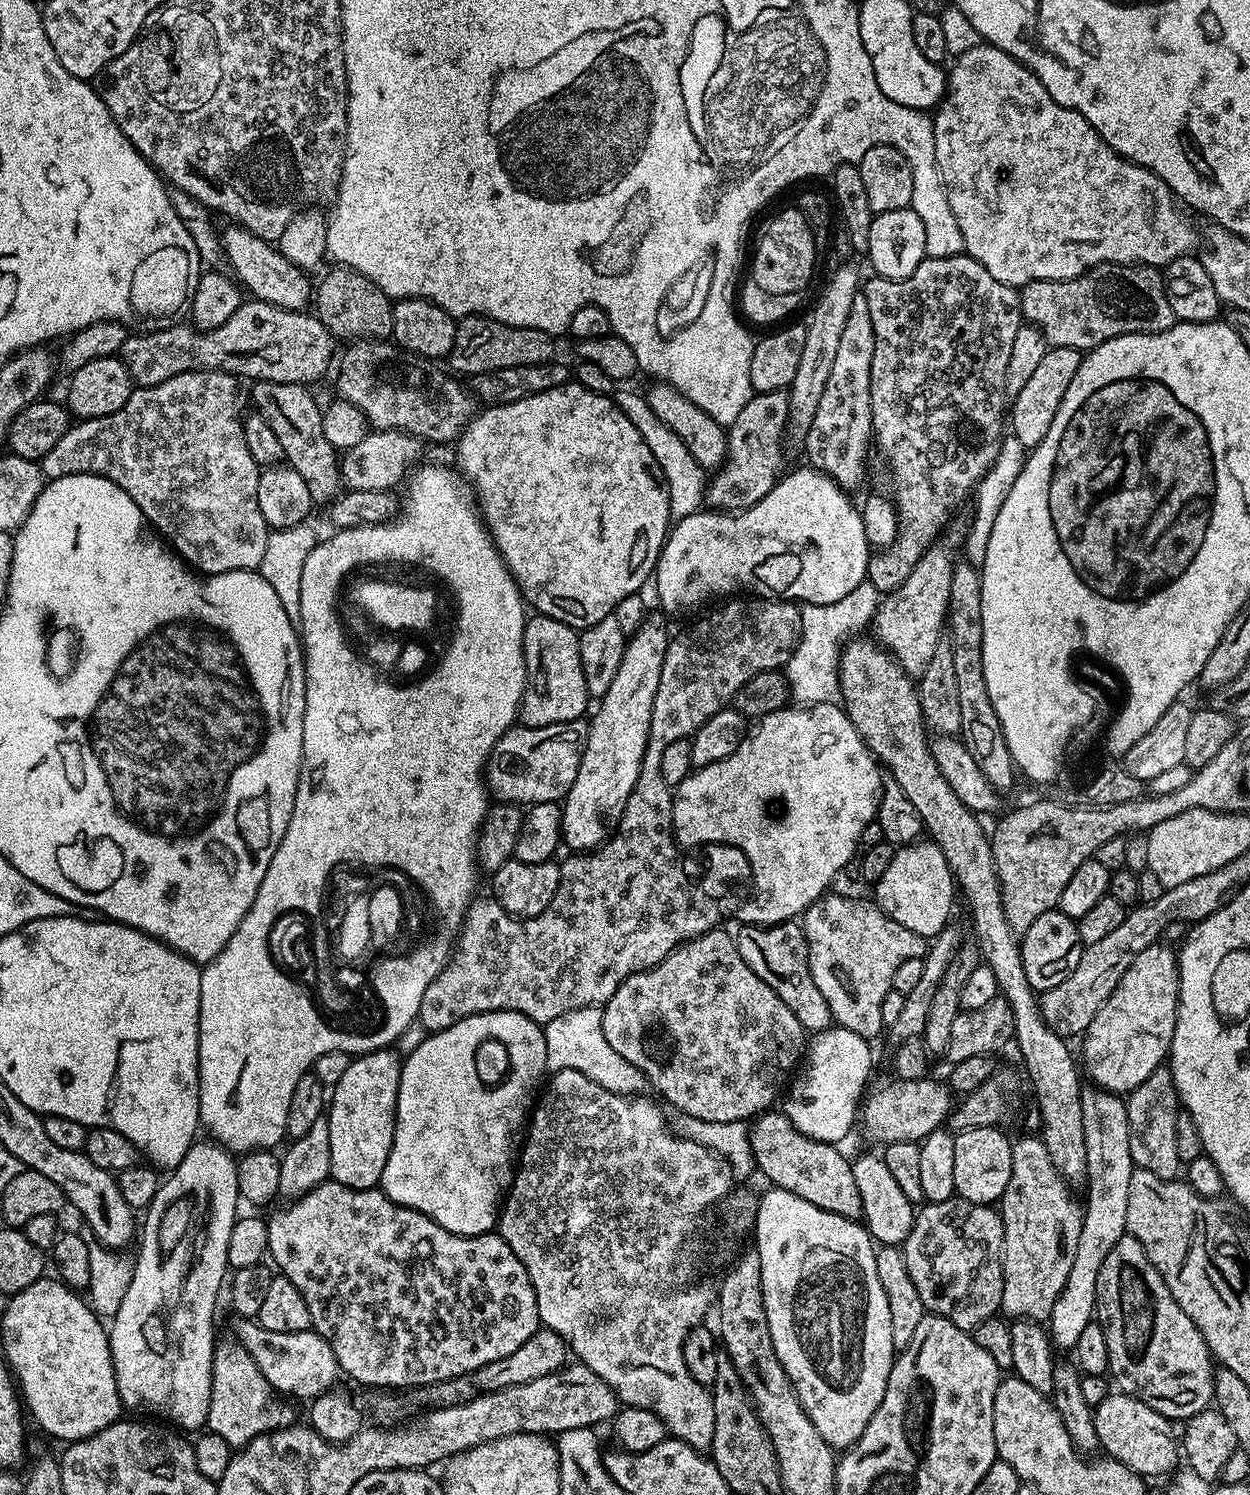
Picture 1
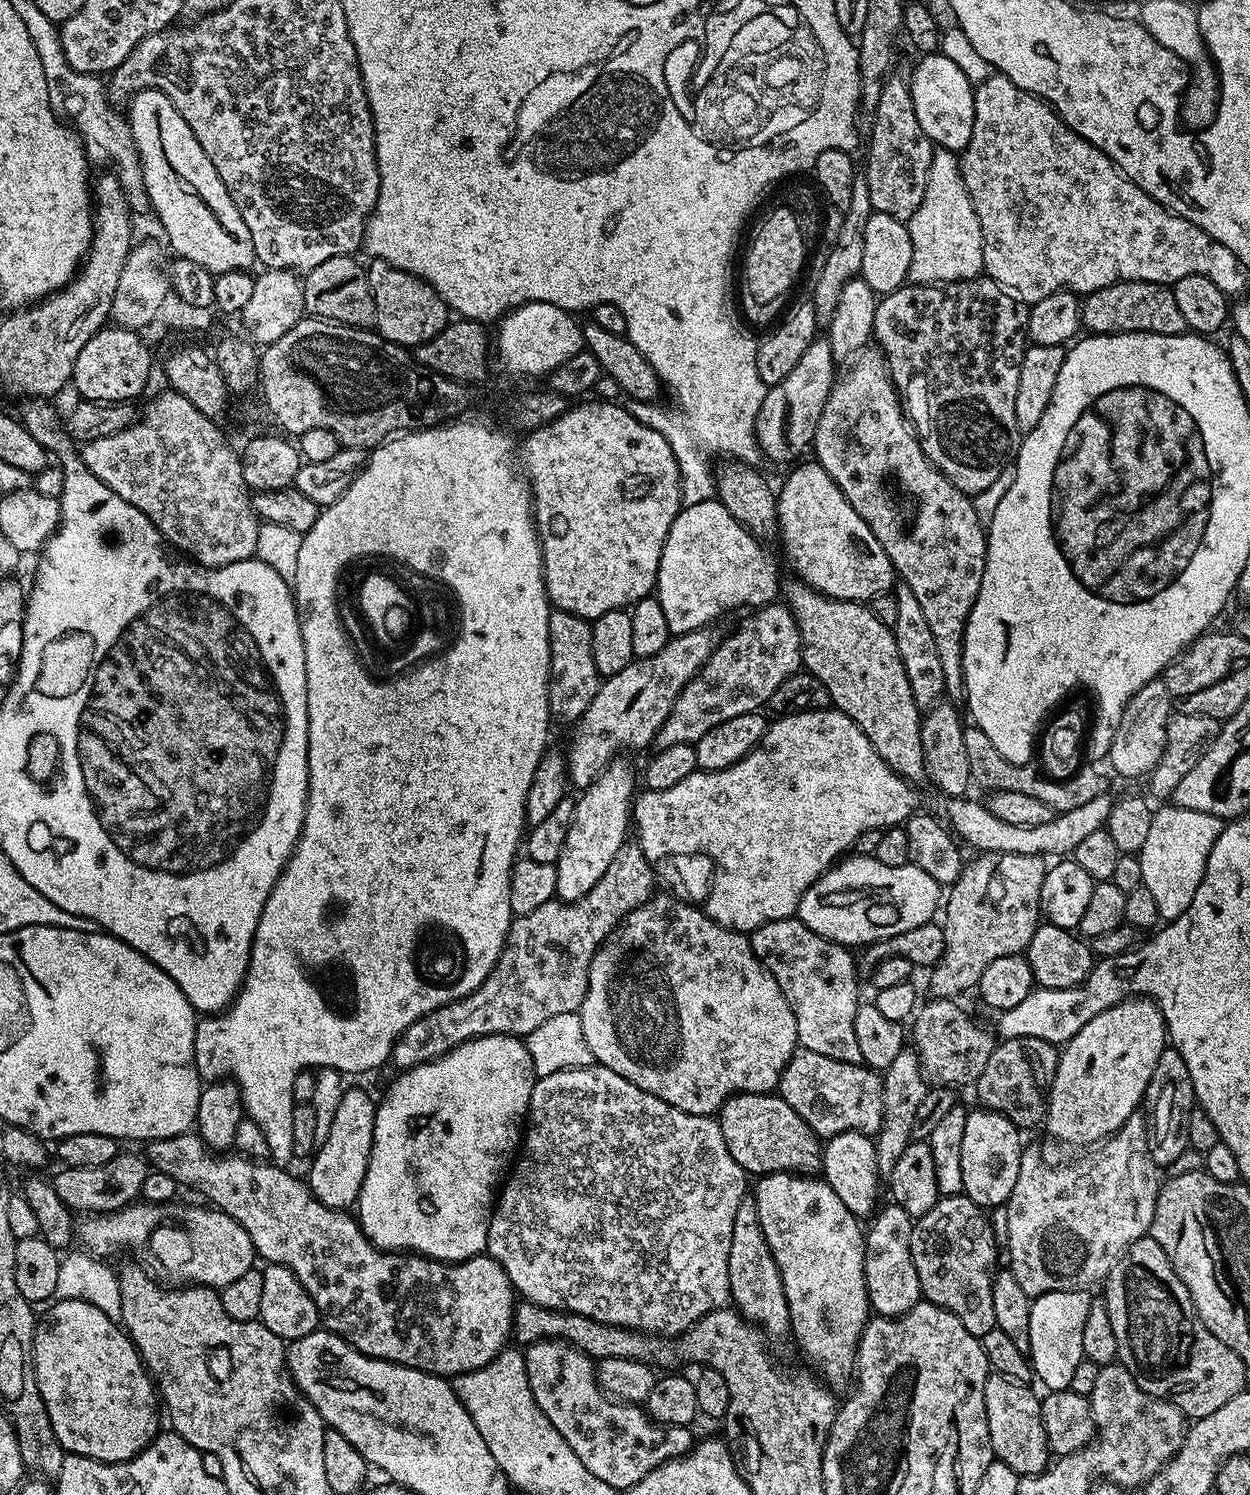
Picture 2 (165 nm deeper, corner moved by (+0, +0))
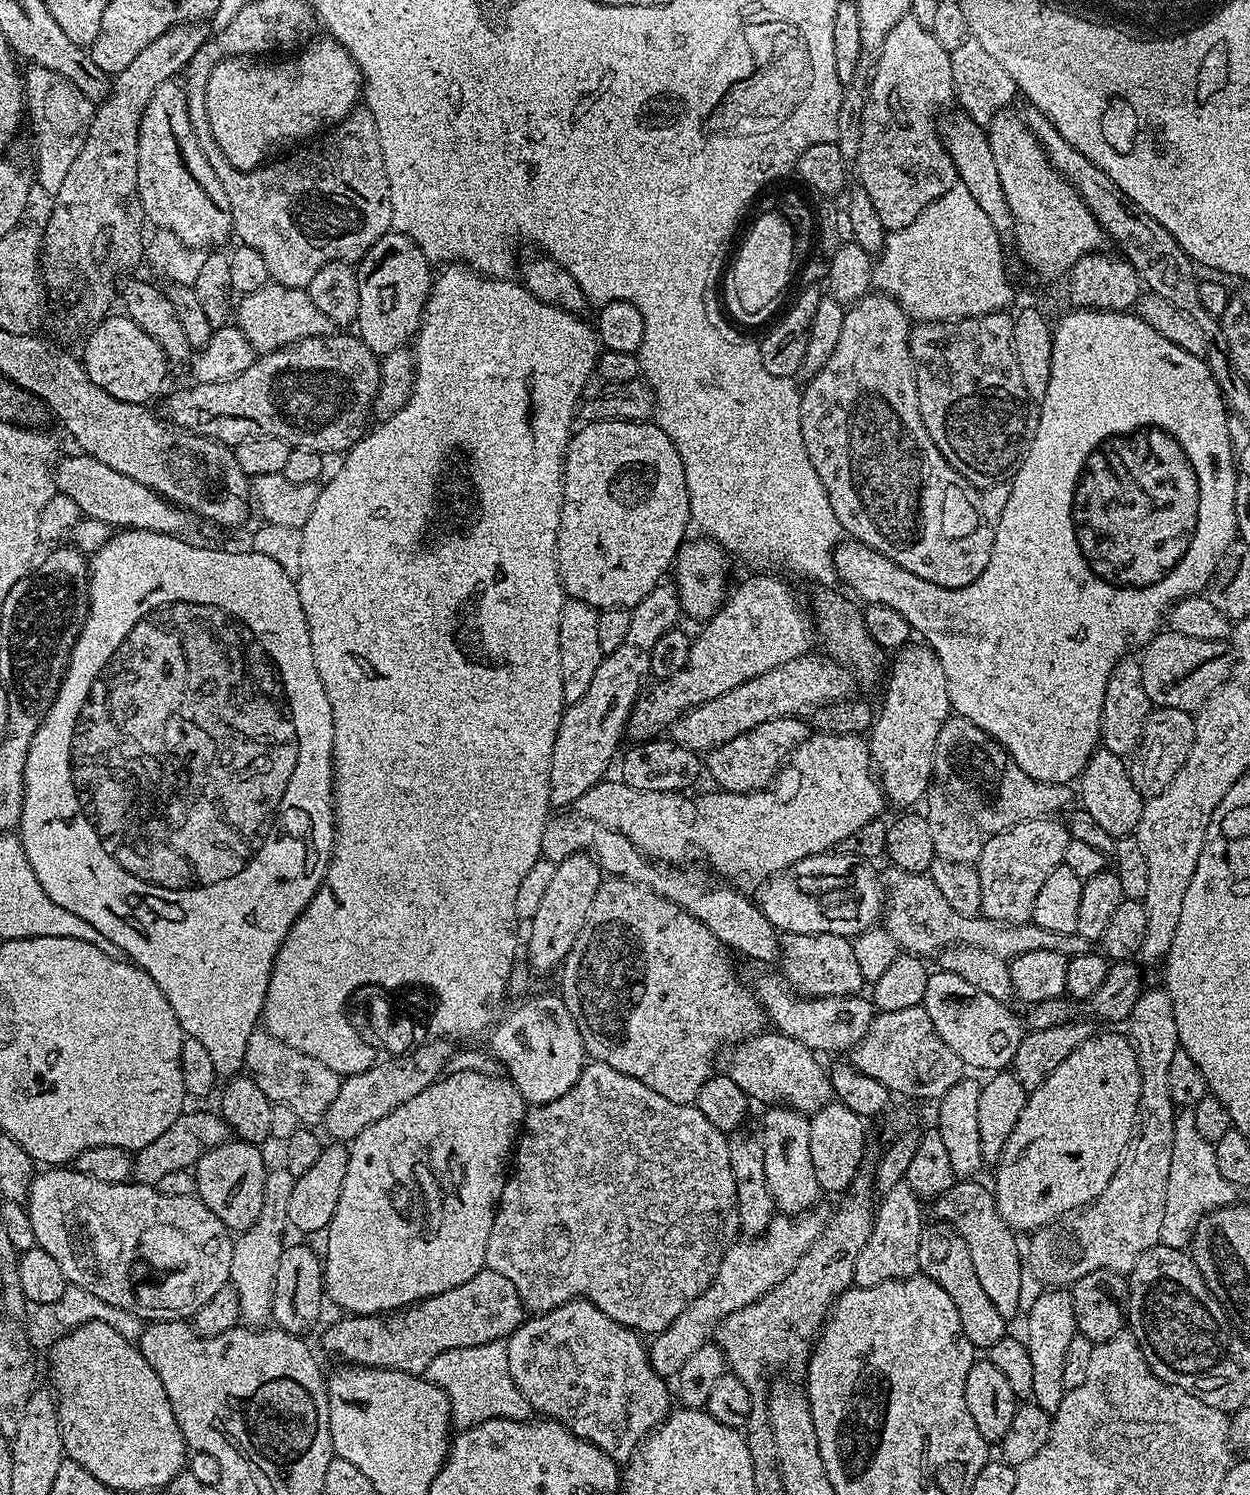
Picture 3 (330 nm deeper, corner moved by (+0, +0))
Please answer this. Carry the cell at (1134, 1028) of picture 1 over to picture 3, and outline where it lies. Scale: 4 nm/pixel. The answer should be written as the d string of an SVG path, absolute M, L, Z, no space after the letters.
M1123 1031L1120 1032L1104 1032L1101 1036L1100 1033L1094 1034L1086 1042L1082 1042L1082 1046L1074 1049L1064 1059L1062 1066L1058 1066L1058 1070L1054 1070L1054 1074L1050 1074L1050 1078L1046 1078L1046 1082L1042 1082L1042 1086L1029 1091L1026 1106L1022 1110L1022 1114L1018 1114L1018 1122L1014 1126L1014 1130L1011 1131L1010 1138L1006 1138L1006 1146L1002 1150L999 1160L994 1164L994 1168L996 1168L996 1188L994 1187L996 1209L1013 1232L1031 1234L1038 1228L1054 1224L1069 1214L1075 1214L1080 1209L1087 1208L1092 1201L1099 1198L1102 1190L1106 1190L1110 1178L1114 1178L1114 1170L1119 1166L1120 1159L1124 1156L1124 1151L1127 1150L1134 1135L1140 1111L1140 1071L1136 1061L1136 1051L1132 1049L1131 1039Z

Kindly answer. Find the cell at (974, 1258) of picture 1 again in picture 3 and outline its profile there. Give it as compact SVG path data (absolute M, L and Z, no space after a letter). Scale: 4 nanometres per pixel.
M932 1222L925 1227L922 1242L918 1242L918 1262L920 1272L938 1282L938 1286L950 1294L954 1306L958 1306L962 1330L973 1348L986 1350L1006 1335L1006 1318L998 1314L994 1302L990 1302L986 1290L982 1290L982 1282L978 1282L978 1270L974 1270L974 1258L970 1258L970 1246L966 1246L964 1239L950 1225Z

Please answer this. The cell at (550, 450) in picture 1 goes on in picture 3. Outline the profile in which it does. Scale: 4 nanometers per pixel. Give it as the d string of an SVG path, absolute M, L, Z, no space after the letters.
M594 421L577 427L568 441L568 453L564 456L564 501L560 511L560 529L556 543L556 561L560 567L560 583L564 585L565 593L571 599L586 602L590 607L603 610L606 608L636 607L642 598L654 590L654 586L665 579L664 571L673 567L680 545L685 543L684 531L690 528L690 502L686 490L686 474L684 463L680 457L680 450L670 442L663 428L657 428L655 423L636 423L634 421Z

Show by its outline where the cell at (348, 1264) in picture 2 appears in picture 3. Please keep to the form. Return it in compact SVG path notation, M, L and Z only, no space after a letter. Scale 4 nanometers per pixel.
M229 1139L228 1143L202 1154L194 1169L196 1196L233 1233L239 1234L262 1214L264 1183L269 1169L264 1168L264 1156L259 1147L244 1140Z

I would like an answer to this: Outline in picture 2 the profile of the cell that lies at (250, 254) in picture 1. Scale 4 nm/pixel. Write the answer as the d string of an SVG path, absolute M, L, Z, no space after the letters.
M147 88L132 97L126 119L140 156L144 195L150 208L156 211L175 255L198 262L198 266L213 274L251 269L257 259L250 230L246 230L246 222L238 214L238 206L234 206L222 178L218 178L214 162L210 162L174 102L164 92Z

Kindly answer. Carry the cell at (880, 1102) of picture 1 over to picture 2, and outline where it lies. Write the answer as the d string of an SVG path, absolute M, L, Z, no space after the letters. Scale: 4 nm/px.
M797 1047L780 1079L778 1095L794 1106L798 1118L802 1118L821 1138L831 1138L843 1132L860 1132L875 1137L882 1126L883 1089L884 1081L879 1071Z

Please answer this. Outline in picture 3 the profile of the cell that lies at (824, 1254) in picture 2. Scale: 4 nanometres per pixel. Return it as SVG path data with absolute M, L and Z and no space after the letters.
M772 1106L764 1116L764 1153L766 1154L766 1186L770 1186L772 1200L777 1209L784 1214L804 1214L815 1209L816 1199L822 1196L818 1178L814 1178L814 1162L810 1162L810 1130L809 1117L802 1112L796 1112L787 1106Z

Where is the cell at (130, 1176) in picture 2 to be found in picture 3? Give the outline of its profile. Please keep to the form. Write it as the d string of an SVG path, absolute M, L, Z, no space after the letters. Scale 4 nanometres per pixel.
M215 1111L212 1112L181 1112L178 1118L174 1118L174 1122L170 1122L170 1126L166 1126L166 1131L159 1138L150 1142L150 1146L142 1146L137 1150L132 1157L132 1175L135 1183L154 1186L173 1170L195 1169L202 1154L228 1143L230 1129L227 1121Z

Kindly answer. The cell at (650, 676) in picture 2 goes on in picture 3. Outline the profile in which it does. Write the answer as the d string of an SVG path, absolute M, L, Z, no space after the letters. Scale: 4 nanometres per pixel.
M748 576L736 590L727 597L723 606L707 619L700 633L695 633L690 646L690 658L686 666L676 675L674 680L661 680L653 683L636 701L628 726L627 735L639 742L655 737L659 728L667 729L678 717L697 708L699 704L710 702L746 682L750 678L758 678L758 674L766 674L766 670L774 670L774 666L782 666L782 662L790 662L790 658L798 658L809 651L814 644L814 624L804 613L802 605L796 601L792 588L784 580L776 576Z

